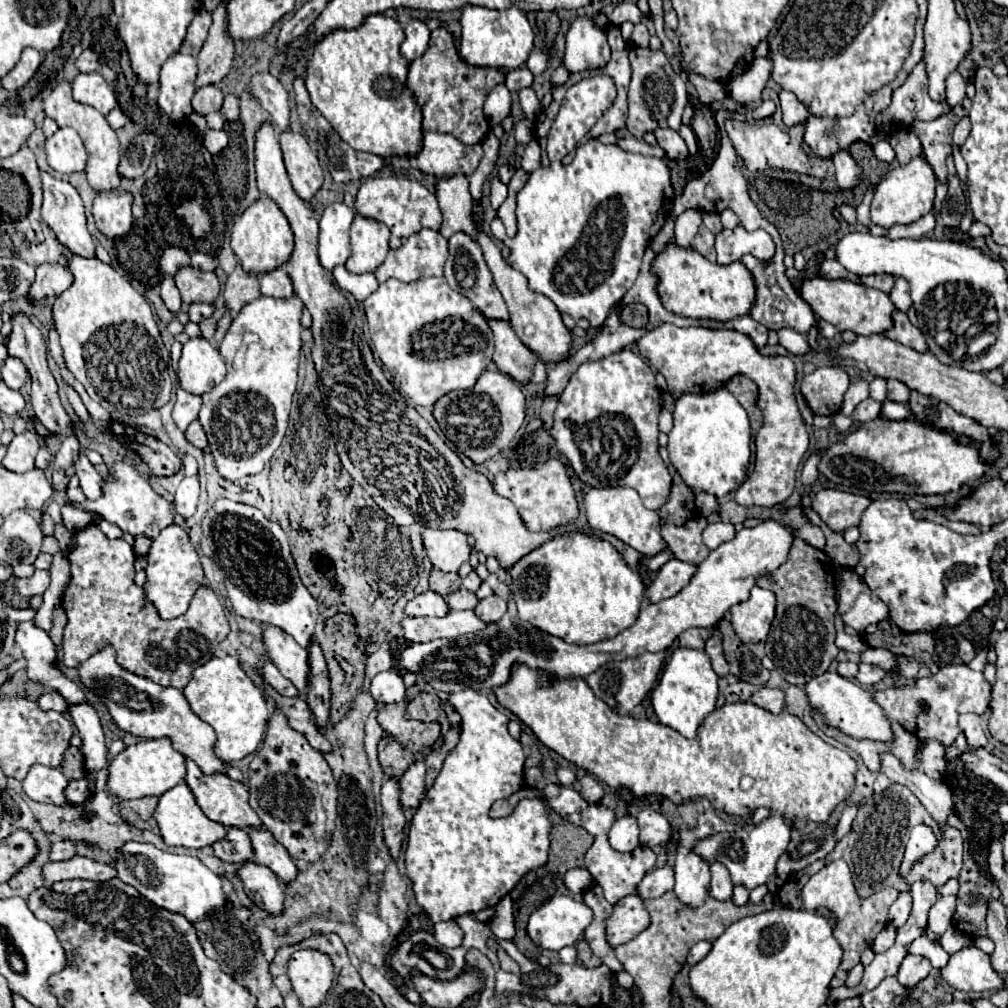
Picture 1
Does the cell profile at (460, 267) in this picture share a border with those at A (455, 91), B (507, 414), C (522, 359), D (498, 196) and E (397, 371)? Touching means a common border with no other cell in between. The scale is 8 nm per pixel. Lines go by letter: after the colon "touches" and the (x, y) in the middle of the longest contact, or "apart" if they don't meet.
A: apart
B: apart
C: touches (498, 319)
D: apart
E: touches (465, 297)

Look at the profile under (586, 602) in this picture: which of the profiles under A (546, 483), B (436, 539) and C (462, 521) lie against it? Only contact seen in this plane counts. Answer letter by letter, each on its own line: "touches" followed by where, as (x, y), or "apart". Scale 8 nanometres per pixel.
A: touches (560, 526)
B: apart
C: touches (531, 550)

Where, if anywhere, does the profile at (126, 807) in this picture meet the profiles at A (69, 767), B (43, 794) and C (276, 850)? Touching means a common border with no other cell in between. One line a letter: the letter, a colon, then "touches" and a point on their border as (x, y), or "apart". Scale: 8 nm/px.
A: apart
B: apart
C: apart

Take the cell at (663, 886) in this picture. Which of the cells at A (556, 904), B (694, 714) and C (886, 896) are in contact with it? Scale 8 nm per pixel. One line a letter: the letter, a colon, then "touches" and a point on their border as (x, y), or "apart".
A: apart
B: apart
C: apart

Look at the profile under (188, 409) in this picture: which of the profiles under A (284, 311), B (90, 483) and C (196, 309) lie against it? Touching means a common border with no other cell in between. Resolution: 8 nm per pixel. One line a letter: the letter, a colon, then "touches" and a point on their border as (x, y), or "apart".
A: touches (200, 406)
B: apart
C: apart

